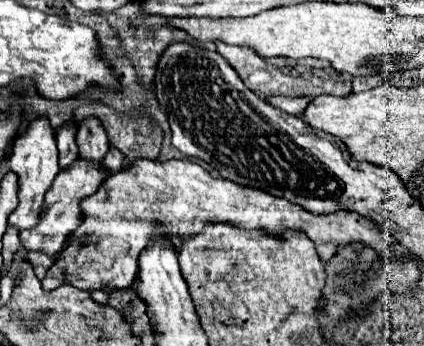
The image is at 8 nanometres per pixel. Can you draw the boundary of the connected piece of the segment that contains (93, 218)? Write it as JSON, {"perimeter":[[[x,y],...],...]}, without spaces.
{"perimeter":[[[136,160],[128,170],[120,170],[110,176],[110,182],[104,182],[98,192],[90,198],[82,200],[82,224],[80,230],[76,230],[76,246],[68,244],[62,252],[58,262],[48,270],[46,278],[42,280],[42,286],[46,290],[54,290],[62,284],[72,284],[80,290],[126,290],[134,284],[138,278],[138,258],[144,248],[152,244],[154,236],[154,226],[152,224],[162,224],[160,226],[160,236],[164,240],[170,240],[174,248],[178,248],[176,242],[188,240],[188,236],[196,236],[204,230],[206,224],[214,222],[224,222],[224,224],[236,224],[240,228],[260,228],[268,234],[276,234],[278,238],[282,236],[284,230],[302,230],[302,234],[308,234],[308,238],[320,246],[326,242],[332,242],[338,248],[344,246],[354,246],[356,252],[360,252],[362,246],[374,248],[384,260],[394,260],[398,258],[398,252],[386,242],[386,234],[368,218],[348,212],[348,210],[338,210],[326,216],[312,216],[308,210],[300,208],[298,204],[292,204],[284,198],[270,196],[266,192],[260,192],[256,188],[246,188],[240,184],[234,184],[230,180],[222,178],[212,178],[202,166],[188,162],[188,160],[168,160],[168,162],[158,162],[158,160]]]}

